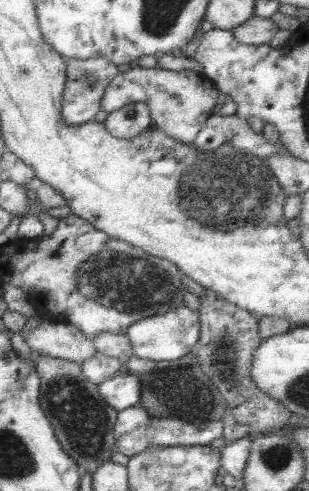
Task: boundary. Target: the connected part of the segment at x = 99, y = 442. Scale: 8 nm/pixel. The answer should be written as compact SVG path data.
M41 352L34 353L34 357L41 377L41 406L52 419L57 438L81 468L94 474L111 460L116 450L116 424L120 411L103 398L99 385L87 378L81 363L54 358Z

